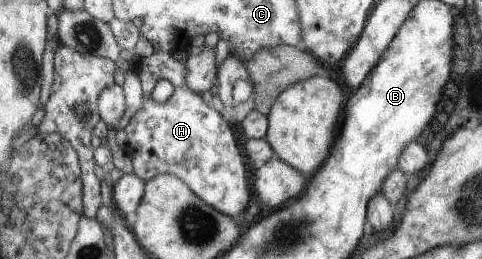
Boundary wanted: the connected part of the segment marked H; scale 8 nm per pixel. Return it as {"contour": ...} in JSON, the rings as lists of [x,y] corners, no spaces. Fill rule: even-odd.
{"contour":[[[154,51],[148,57],[137,58],[135,69],[141,80],[144,102],[124,128],[133,173],[143,181],[164,173],[177,175],[189,183],[201,199],[231,217],[248,208],[250,184],[236,138],[216,109],[206,105],[201,94],[188,86],[185,63],[174,59],[173,52]],[[160,78],[168,78],[175,88],[174,94],[162,104],[150,98]]]}

